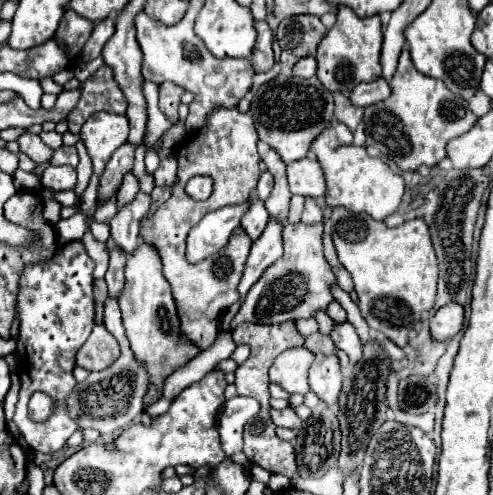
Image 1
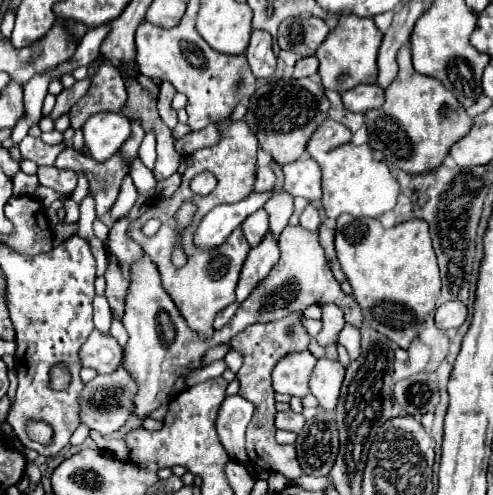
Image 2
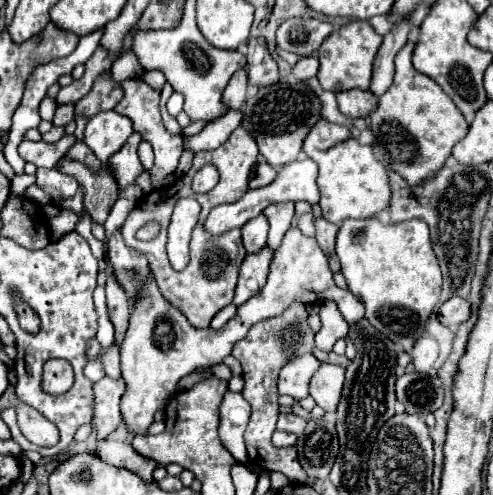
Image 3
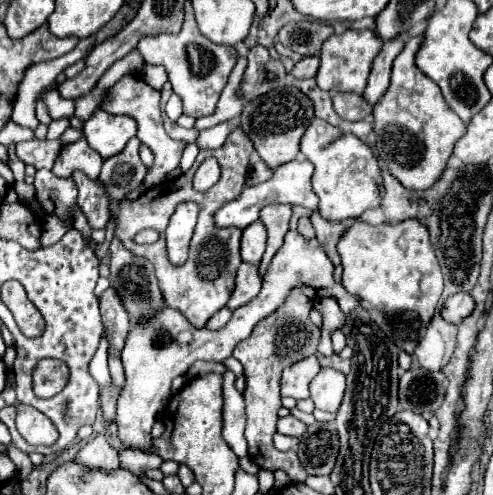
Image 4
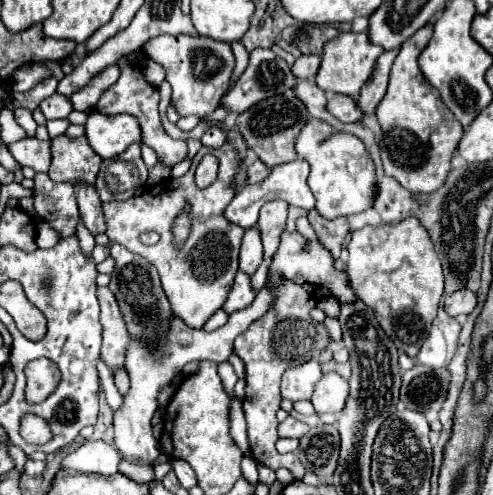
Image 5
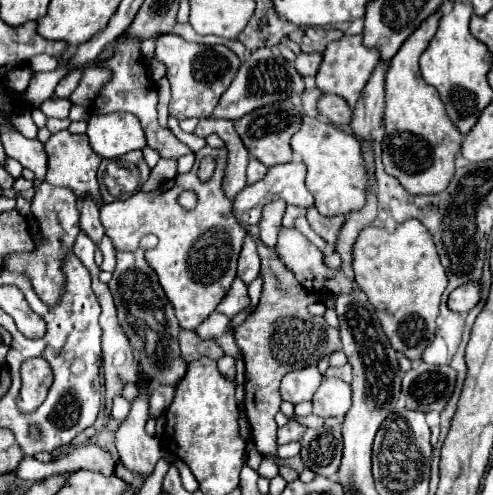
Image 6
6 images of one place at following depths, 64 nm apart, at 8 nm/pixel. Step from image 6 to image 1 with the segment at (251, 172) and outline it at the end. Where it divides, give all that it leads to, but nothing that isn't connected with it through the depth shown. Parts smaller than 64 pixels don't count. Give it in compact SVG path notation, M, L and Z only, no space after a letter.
M264 170L264 172L260 174L260 180L258 180L258 188L256 188L256 192L258 192L258 198L260 198L260 200L266 200L266 198L270 196L270 192L272 192L272 186L274 186L272 174L270 174L268 170Z

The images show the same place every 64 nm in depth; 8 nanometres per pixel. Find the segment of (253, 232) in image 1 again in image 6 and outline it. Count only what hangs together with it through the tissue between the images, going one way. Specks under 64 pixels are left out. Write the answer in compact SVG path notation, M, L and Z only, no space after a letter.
M246 236L242 252L240 252L240 260L238 260L238 276L248 286L252 280L258 278L258 272L260 272L260 258L256 252L256 244L250 236Z

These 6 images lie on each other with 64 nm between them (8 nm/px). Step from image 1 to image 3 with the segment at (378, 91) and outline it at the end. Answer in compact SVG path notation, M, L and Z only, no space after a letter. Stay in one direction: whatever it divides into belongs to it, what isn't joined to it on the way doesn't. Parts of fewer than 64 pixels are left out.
M348 90L336 94L338 108L348 118L366 118L376 110L376 98L368 90Z

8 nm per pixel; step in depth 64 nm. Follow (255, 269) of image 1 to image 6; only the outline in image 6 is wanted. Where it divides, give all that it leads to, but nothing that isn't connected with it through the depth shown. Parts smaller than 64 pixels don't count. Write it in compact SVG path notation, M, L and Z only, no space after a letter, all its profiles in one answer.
M240 278L234 280L232 288L228 290L228 294L224 296L224 300L218 304L218 312L220 314L226 314L228 318L236 316L238 312L242 312L246 306L250 304L250 298L248 298L248 288L244 286L244 282Z

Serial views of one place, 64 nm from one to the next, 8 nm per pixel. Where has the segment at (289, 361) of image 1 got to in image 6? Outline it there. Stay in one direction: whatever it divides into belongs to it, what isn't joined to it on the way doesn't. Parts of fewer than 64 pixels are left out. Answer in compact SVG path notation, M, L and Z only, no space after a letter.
M308 366L302 370L292 370L282 378L282 400L288 400L292 404L300 402L310 402L312 396L316 394L316 388L320 386L320 372L316 366Z

